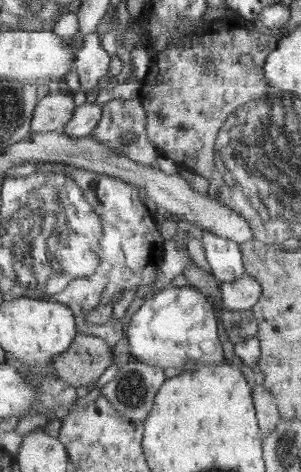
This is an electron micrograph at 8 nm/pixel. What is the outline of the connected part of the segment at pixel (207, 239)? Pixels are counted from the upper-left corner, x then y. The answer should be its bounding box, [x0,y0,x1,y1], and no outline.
[199,230,245,282]

